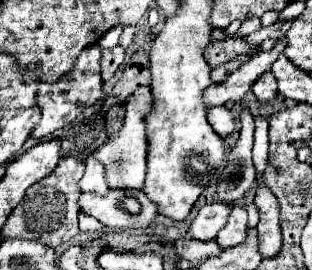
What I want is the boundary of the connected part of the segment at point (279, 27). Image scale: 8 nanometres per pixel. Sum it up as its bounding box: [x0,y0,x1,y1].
[245,19,293,45]

